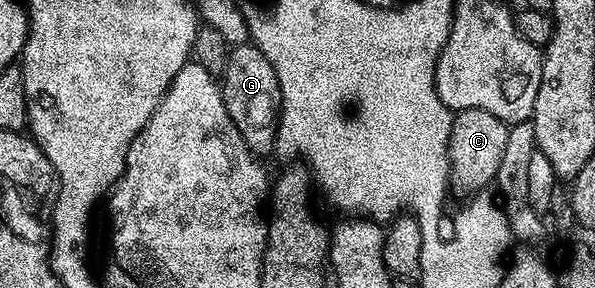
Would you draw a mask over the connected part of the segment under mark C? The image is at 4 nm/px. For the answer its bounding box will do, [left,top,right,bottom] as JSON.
[449,109,509,196]

